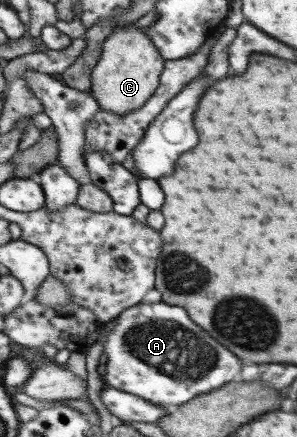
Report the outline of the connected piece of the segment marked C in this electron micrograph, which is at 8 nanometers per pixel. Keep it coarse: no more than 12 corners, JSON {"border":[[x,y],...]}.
{"border":[[117,27],[92,95],[125,116],[160,87],[165,58],[144,28]]}

